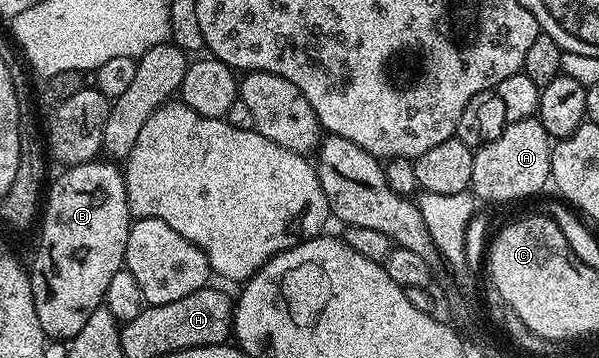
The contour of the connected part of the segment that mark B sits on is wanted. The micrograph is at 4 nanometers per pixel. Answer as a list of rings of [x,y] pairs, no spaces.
[[[100,162],[64,167],[61,175],[51,180],[42,203],[40,244],[36,247],[36,260],[32,267],[30,263],[30,278],[38,325],[42,325],[45,336],[52,341],[71,341],[80,332],[82,325],[86,325],[90,318],[90,313],[103,304],[110,277],[114,277],[114,273],[121,271],[124,266],[126,237],[130,226],[126,185],[121,168],[115,162]]]

